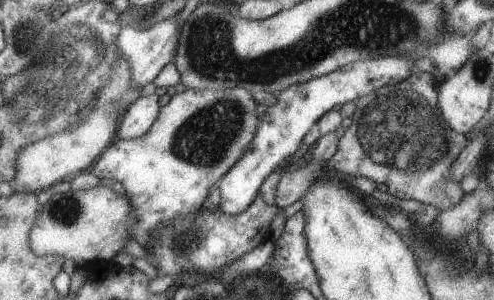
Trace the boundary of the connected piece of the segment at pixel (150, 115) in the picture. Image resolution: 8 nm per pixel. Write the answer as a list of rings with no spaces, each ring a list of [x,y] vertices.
[[[158,93],[135,98],[119,120],[115,139],[127,141],[146,134],[156,120],[159,108]]]

